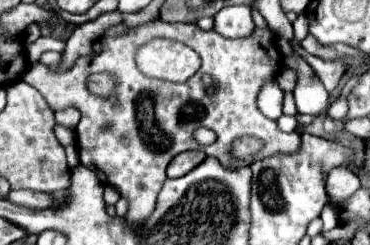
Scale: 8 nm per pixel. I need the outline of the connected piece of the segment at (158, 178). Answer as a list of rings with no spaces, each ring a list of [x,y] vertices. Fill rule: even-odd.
[[[153,20],[135,28],[127,28],[123,34],[117,36],[101,36],[99,40],[95,40],[93,44],[93,52],[91,56],[81,56],[77,60],[77,64],[69,70],[69,72],[52,72],[43,66],[43,64],[31,64],[29,70],[23,74],[23,80],[27,84],[31,84],[33,88],[41,93],[47,100],[47,103],[53,111],[58,111],[67,106],[75,106],[81,112],[81,120],[75,128],[77,134],[77,152],[79,152],[79,164],[85,168],[93,168],[99,170],[103,174],[97,174],[97,178],[101,180],[101,184],[109,184],[121,190],[121,194],[125,198],[129,198],[129,212],[127,212],[127,224],[129,228],[139,228],[147,216],[155,210],[155,198],[163,186],[163,182],[167,180],[165,176],[165,168],[167,164],[185,150],[195,150],[195,148],[203,148],[203,152],[207,156],[217,158],[223,168],[239,168],[239,166],[249,166],[249,162],[239,162],[231,158],[231,144],[235,138],[239,136],[255,136],[261,138],[265,142],[263,152],[257,152],[253,156],[253,160],[257,158],[267,158],[273,154],[293,154],[297,152],[297,148],[301,146],[301,136],[299,134],[285,134],[277,128],[275,120],[269,120],[267,116],[263,116],[257,108],[257,92],[261,90],[261,86],[269,80],[275,78],[275,74],[281,68],[281,54],[273,42],[273,34],[269,30],[261,30],[255,28],[255,32],[247,38],[225,38],[213,30],[203,32],[197,24],[171,24],[171,22],[163,22],[163,20]],[[153,38],[173,38],[179,40],[187,46],[191,46],[203,60],[201,70],[197,72],[197,76],[193,76],[191,80],[183,82],[183,84],[175,84],[175,82],[165,82],[165,80],[155,80],[155,78],[147,78],[139,72],[139,68],[135,66],[135,50],[137,46],[153,40]],[[121,68],[121,94],[115,98],[97,98],[93,94],[87,92],[87,76],[89,74],[97,74],[97,72],[105,72],[105,70],[115,70]],[[197,128],[211,128],[217,134],[217,142],[213,146],[199,146],[193,140],[193,132]]]

